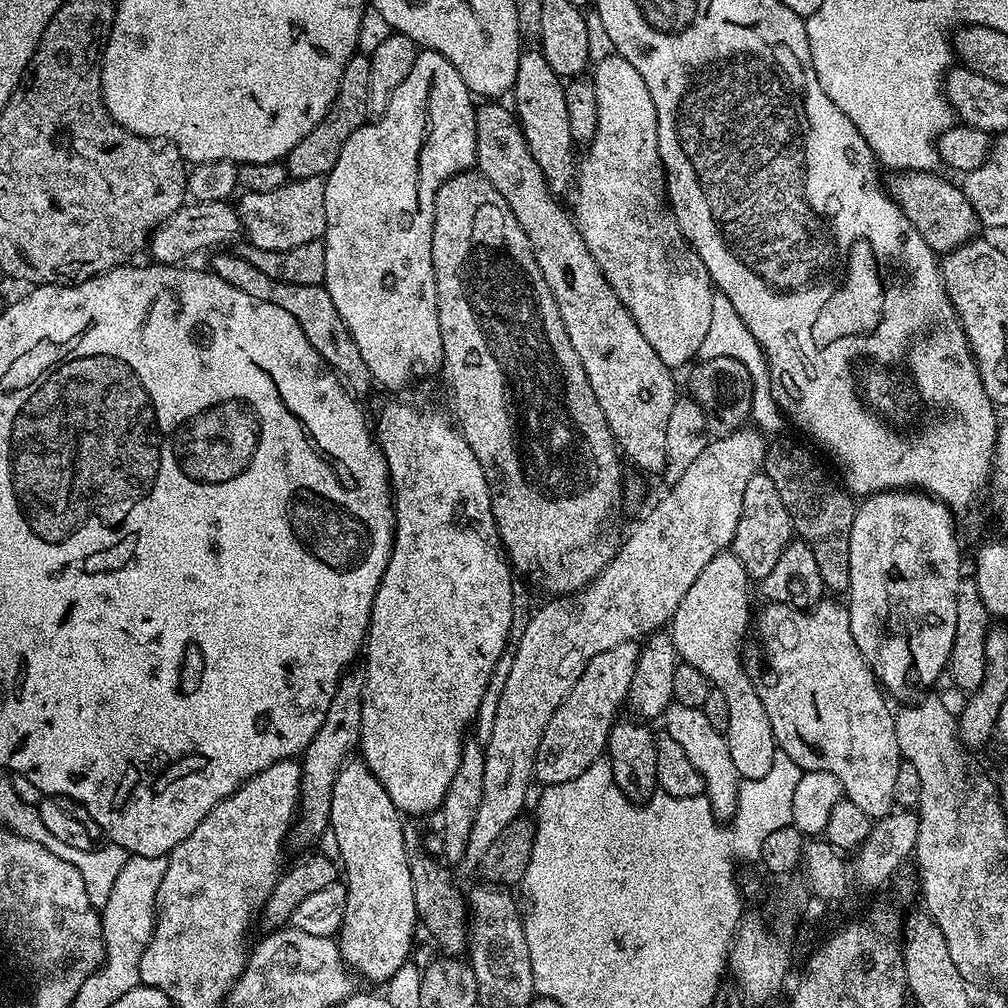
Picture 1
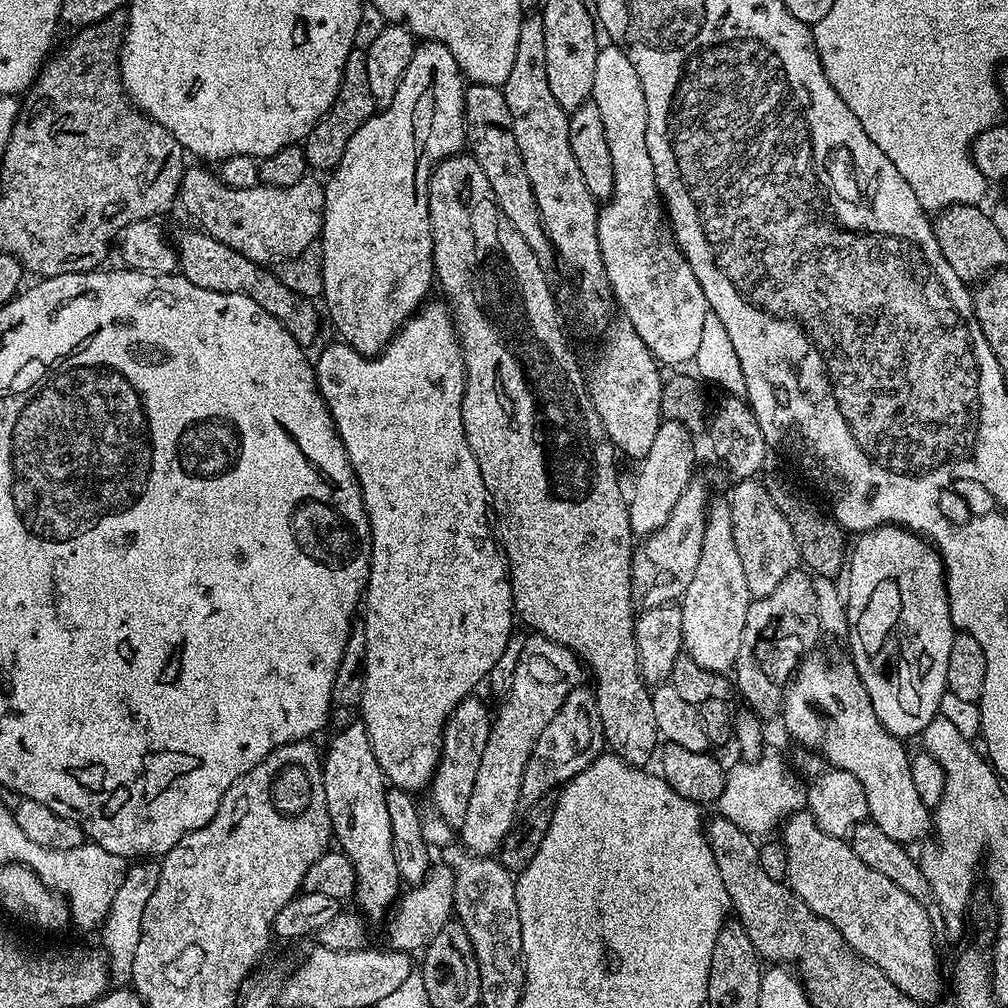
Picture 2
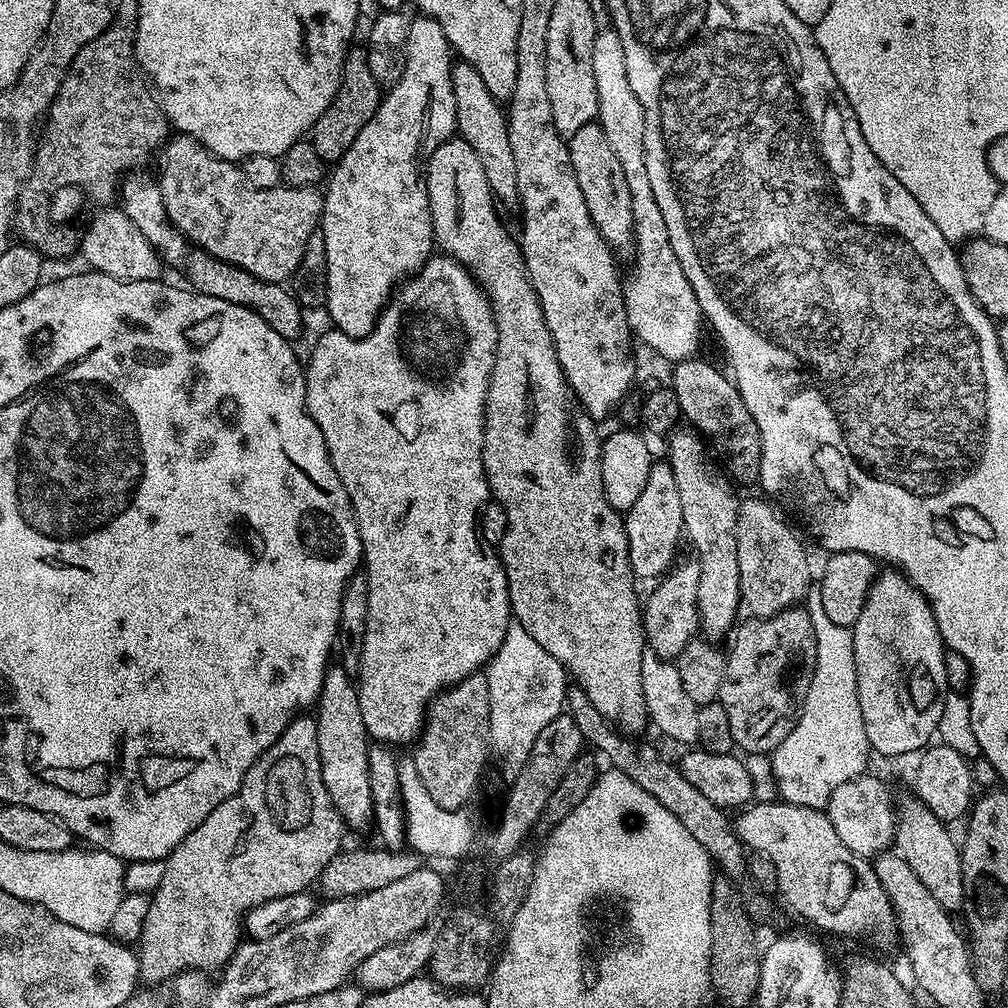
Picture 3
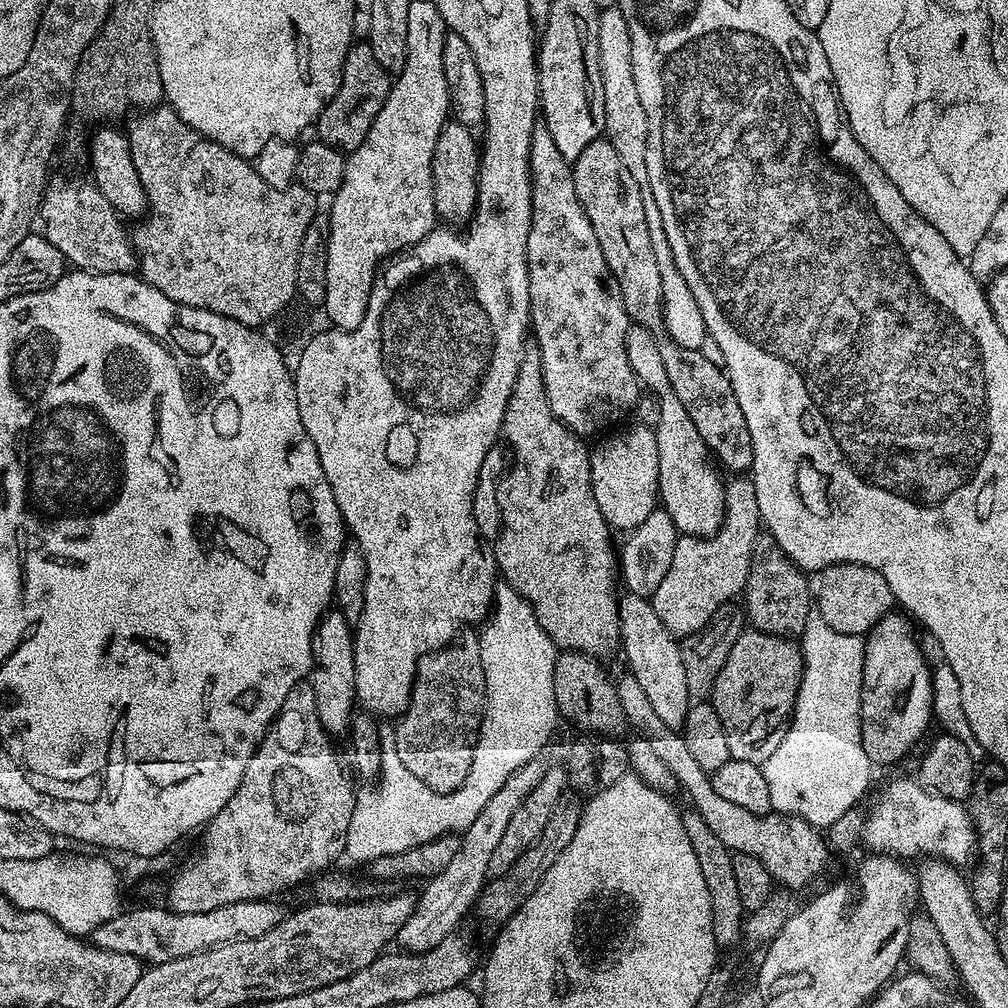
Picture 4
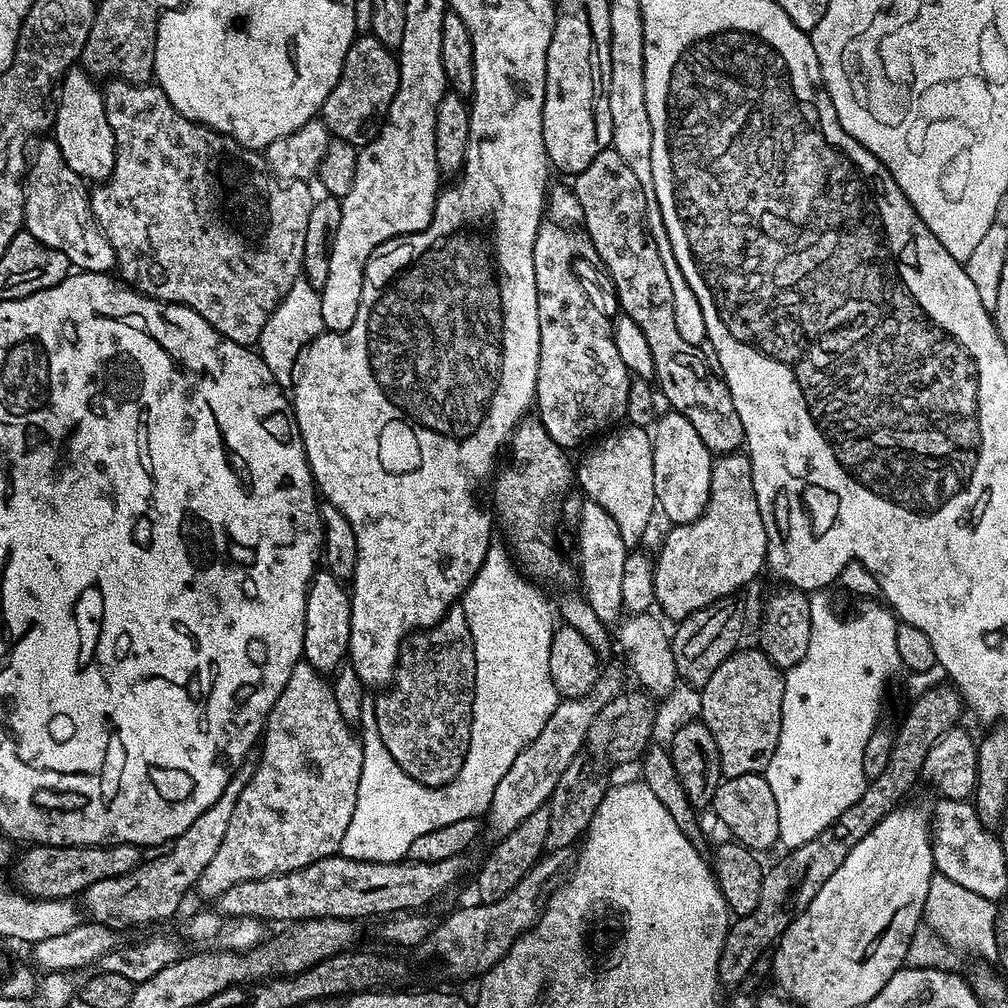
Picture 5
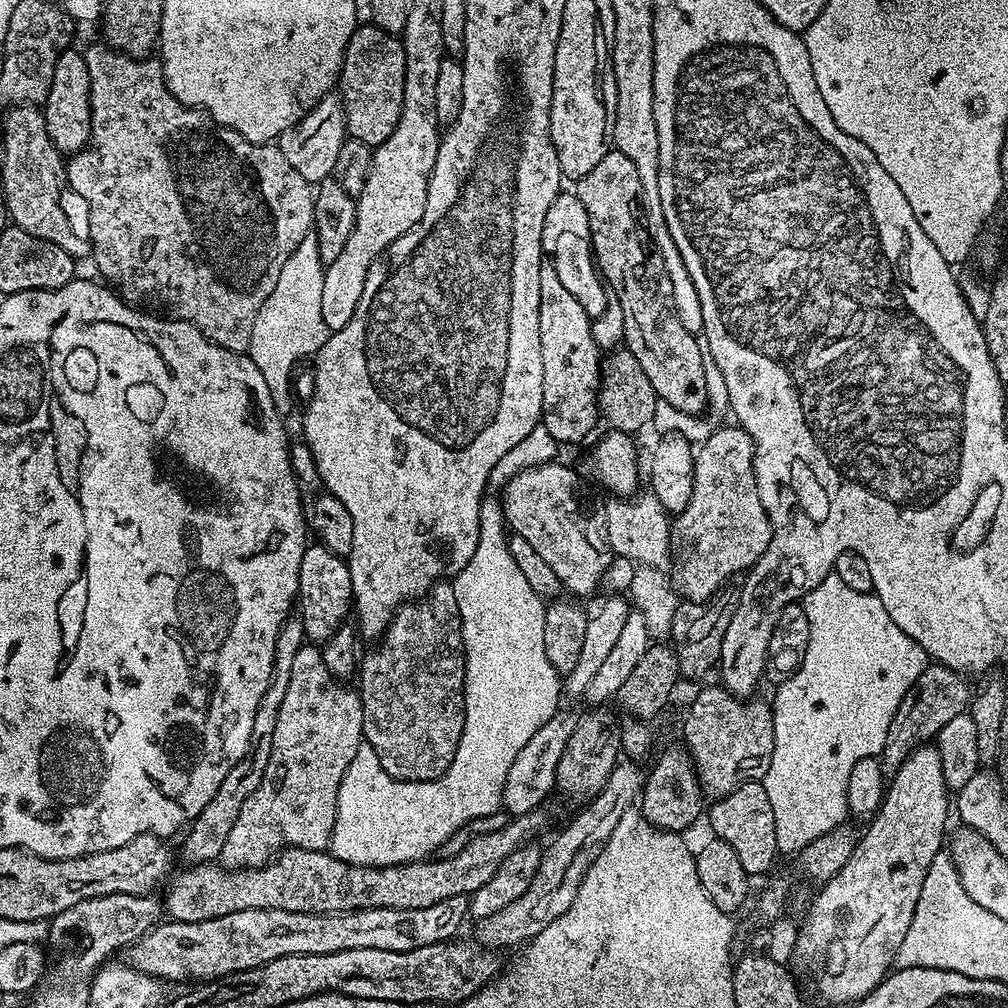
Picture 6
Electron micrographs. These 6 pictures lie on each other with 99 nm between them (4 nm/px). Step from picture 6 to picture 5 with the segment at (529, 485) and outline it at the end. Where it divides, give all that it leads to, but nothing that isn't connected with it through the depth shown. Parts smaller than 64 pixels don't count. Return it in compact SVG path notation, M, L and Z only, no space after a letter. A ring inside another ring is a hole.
M585 499L576 520L576 568L580 571L582 595L594 608L594 613L605 622L612 622L622 612L622 574L630 548L620 537L618 525L594 501Z

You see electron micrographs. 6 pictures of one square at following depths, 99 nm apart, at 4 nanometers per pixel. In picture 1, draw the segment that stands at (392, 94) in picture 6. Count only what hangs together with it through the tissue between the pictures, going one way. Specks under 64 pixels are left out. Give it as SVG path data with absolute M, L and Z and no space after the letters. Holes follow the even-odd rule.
M357 54L346 62L346 70L342 70L342 82L338 82L338 94L330 106L324 121L294 150L290 150L286 157L286 167L288 175L293 180L305 180L306 178L324 178L327 177L330 170L334 170L334 162L338 162L338 154L342 154L342 146L346 146L346 138L354 134L362 125L369 123L368 116L368 88L373 87L372 82L372 62L367 55Z

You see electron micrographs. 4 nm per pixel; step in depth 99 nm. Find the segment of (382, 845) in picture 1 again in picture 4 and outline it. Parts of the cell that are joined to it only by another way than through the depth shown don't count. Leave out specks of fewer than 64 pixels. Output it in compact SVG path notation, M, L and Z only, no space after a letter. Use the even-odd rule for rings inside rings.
M339 610L325 612L316 628L312 639L310 683L314 690L314 706L318 706L318 718L328 735L343 737L352 724L352 714L358 701L354 682L354 630Z

